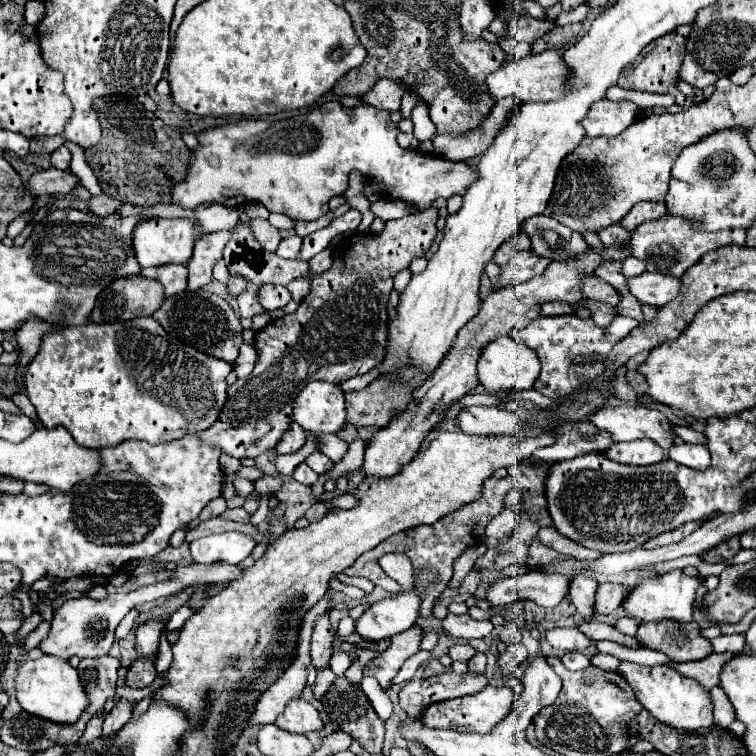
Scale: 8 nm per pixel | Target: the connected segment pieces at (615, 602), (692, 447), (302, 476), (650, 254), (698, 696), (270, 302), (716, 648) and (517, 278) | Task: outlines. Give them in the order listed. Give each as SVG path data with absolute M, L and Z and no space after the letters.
M613 582L599 584L597 600L595 600L595 614L611 614L611 612L615 612L631 592L633 592L631 586L613 584Z
M681 444L681 446L673 446L669 450L669 458L687 466L687 468L693 468L693 470L707 470L711 466L711 456L709 456L709 450L705 446L699 446L699 444Z
M303 462L303 464L299 464L299 466L295 468L293 478L295 478L297 482L305 484L305 486L313 486L313 484L319 480L319 474L317 474L317 472L313 472L313 470Z
M663 216L661 220L645 222L641 224L635 232L631 232L631 254L645 264L651 266L651 270L659 274L669 274L669 276L681 276L689 266L693 266L705 252L717 250L721 246L731 246L737 244L741 246L745 242L745 230L735 228L735 230L719 230L719 232L693 232L685 220L679 216Z
M621 662L617 672L627 680L631 690L637 696L637 702L653 714L657 720L673 726L673 728L705 728L713 724L713 706L711 706L711 696L709 692L693 678L687 678L679 674L671 666L639 666L633 662Z
M265 284L259 294L257 294L261 306L265 310L277 310L277 308L283 308L289 300L291 300L291 294L285 286L275 286L275 284Z
M731 634L731 636L717 636L711 640L711 646L713 646L713 652L735 652L735 654L741 654L745 650L745 638L743 634Z
M533 250L527 252L515 252L507 266L501 268L501 274L497 276L495 288L509 288L521 282L527 282L547 270L551 260L547 256L539 256Z

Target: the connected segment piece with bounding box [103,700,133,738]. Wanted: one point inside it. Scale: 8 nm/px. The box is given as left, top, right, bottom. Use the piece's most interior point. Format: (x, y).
(119, 716)

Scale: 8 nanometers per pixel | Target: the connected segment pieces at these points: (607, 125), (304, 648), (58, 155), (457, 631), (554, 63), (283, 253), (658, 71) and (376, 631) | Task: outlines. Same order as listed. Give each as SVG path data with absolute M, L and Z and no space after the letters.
M607 98L593 102L581 122L589 138L619 136L635 120L637 106L633 102L611 102Z
M325 596L321 600L321 604L317 604L317 610L313 610L313 612L309 612L309 616L305 616L305 628L301 628L301 656L297 660L293 660L293 668L289 668L289 672L285 672L285 676L281 680L277 680L277 684L273 684L273 688L269 688L269 692L265 692L265 696L261 696L261 700L257 700L257 712L253 712L253 720L249 724L275 722L277 714L287 706L287 702L301 696L301 692L307 684L305 666L309 662L309 644L311 644L313 622L317 616L321 616L327 610L329 610L329 596Z
M61 146L61 148L57 148L57 150L51 154L51 164L53 164L55 168L59 168L59 170L67 170L67 168L69 168L69 164L67 164L69 158L71 158L71 154L67 152L65 146Z
M447 614L447 618L443 620L443 628L445 632L453 634L453 638L487 638L493 632L493 624L489 620L477 622L469 614Z
M547 50L541 54L529 54L519 60L505 60L495 72L487 76L487 90L493 100L501 100L507 96L515 96L521 102L535 102L535 100L555 100L569 88L565 80L565 62L561 60L559 50Z
M289 236L289 238L285 238L281 244L279 244L279 248L277 248L277 256L281 256L281 258L297 258L297 254L299 254L299 250L301 250L301 238L299 236Z
M669 32L669 36L661 36L661 40L655 40L641 52L637 64L633 68L627 68L621 74L619 86L625 90L639 90L639 92L653 92L653 94L673 94L677 104L683 104L685 96L677 90L677 68L681 66L685 54L685 38L677 32Z
M421 568L419 572L413 574L413 586L411 588L401 588L395 596L391 598L385 598L385 600L379 600L375 602L355 624L355 632L361 634L365 640L371 640L371 642L377 642L381 638L389 638L389 636L395 636L399 632L405 632L409 630L417 616L419 616L419 610L421 610L421 602L423 602L423 594L427 592L427 588L431 584L439 582L439 574L437 570L433 568Z

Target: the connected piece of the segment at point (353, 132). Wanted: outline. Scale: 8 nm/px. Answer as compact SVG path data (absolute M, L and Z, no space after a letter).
M339 102L321 104L311 112L297 114L287 120L239 120L235 124L219 126L197 136L199 148L193 150L189 176L183 184L177 184L177 190L173 190L173 204L191 210L199 204L215 202L231 208L243 206L249 200L263 204L269 212L281 212L295 220L313 221L330 211L328 202L332 197L347 190L349 174L353 170L361 172L367 180L379 182L385 196L401 200L417 210L431 208L431 204L439 196L449 198L453 194L465 194L465 190L477 176L473 168L469 168L465 162L451 162L439 156L423 156L421 152L405 150L397 144L397 134L399 126L391 122L387 110L377 110L367 104L345 108Z

